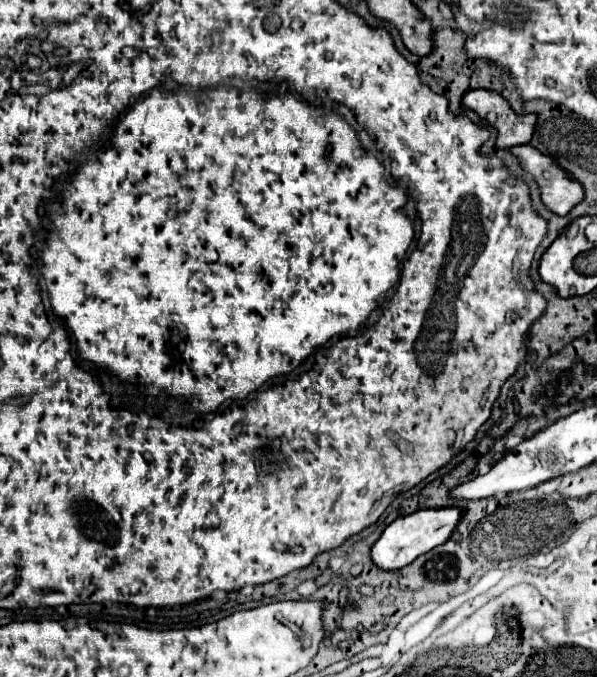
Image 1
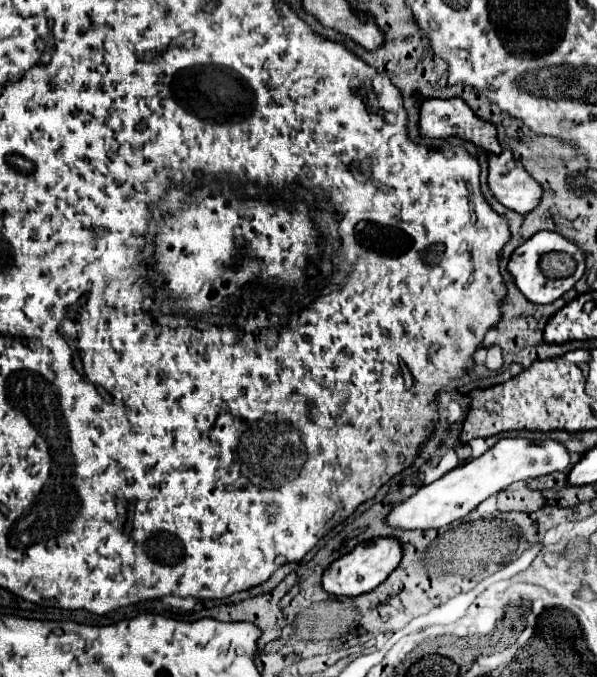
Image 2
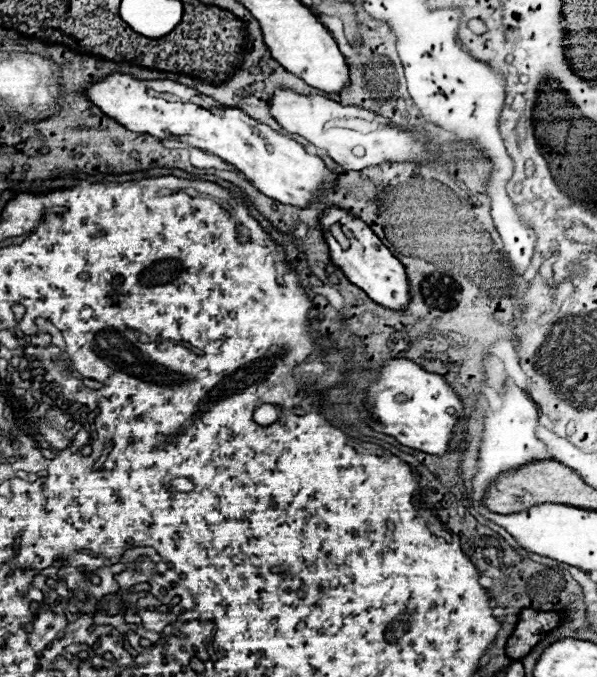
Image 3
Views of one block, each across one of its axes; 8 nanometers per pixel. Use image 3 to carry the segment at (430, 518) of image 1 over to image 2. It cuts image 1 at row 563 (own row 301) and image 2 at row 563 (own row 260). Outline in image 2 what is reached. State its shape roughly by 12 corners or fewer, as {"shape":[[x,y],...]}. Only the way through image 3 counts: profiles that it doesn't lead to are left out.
{"shape":[[374,538],[322,578],[336,596],[382,584],[402,560],[398,538]]}

